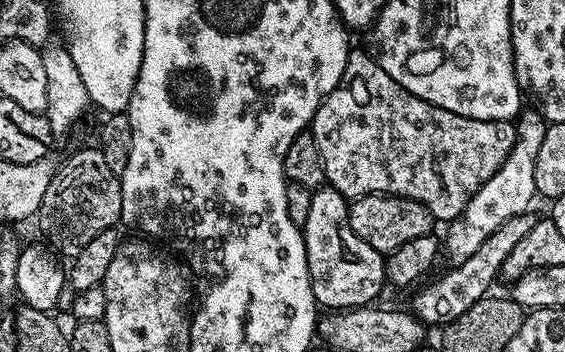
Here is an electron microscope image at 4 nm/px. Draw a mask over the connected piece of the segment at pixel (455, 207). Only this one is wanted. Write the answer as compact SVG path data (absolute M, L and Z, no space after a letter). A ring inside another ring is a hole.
M362 50L362 52L350 51L347 66L343 70L339 82L325 96L321 105L317 108L316 114L313 115L311 131L315 138L315 146L319 146L319 158L323 158L323 170L325 171L328 187L334 188L335 191L343 194L346 198L386 193L390 196L419 200L433 215L434 221L437 222L441 222L441 220L452 222L460 217L461 211L465 209L467 202L471 202L471 198L479 190L479 186L483 186L487 182L487 178L491 178L491 174L495 174L495 170L499 170L499 166L503 166L503 162L511 154L511 146L517 137L516 123L508 120L476 120L475 118L467 118L454 112L448 112L442 108L433 107L423 98L419 98L403 86L399 86L399 82L395 82L395 78L391 78L391 74L387 74L387 70L383 70L383 66L379 66L376 59L365 50Z

